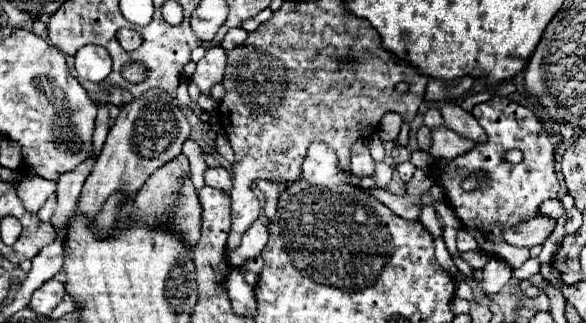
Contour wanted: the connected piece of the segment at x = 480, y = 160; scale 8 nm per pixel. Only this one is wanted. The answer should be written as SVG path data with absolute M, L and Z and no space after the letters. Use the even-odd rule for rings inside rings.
M494 96L488 102L476 104L472 110L480 126L486 130L488 140L476 144L472 150L452 160L434 160L426 170L430 172L434 182L444 190L444 200L456 212L458 220L462 222L462 228L476 238L478 248L484 250L488 256L502 258L512 268L520 268L530 258L530 248L508 244L504 240L504 230L518 226L528 218L534 218L544 200L558 196L560 184L554 170L554 156L558 146L562 144L562 136L558 132L552 132L548 128L548 122L536 118L530 108L510 98ZM512 148L522 150L524 160L520 164L510 164L504 160L504 156ZM480 170L488 172L488 182L482 188L476 188L474 192L464 192L460 188L464 176L470 176Z

